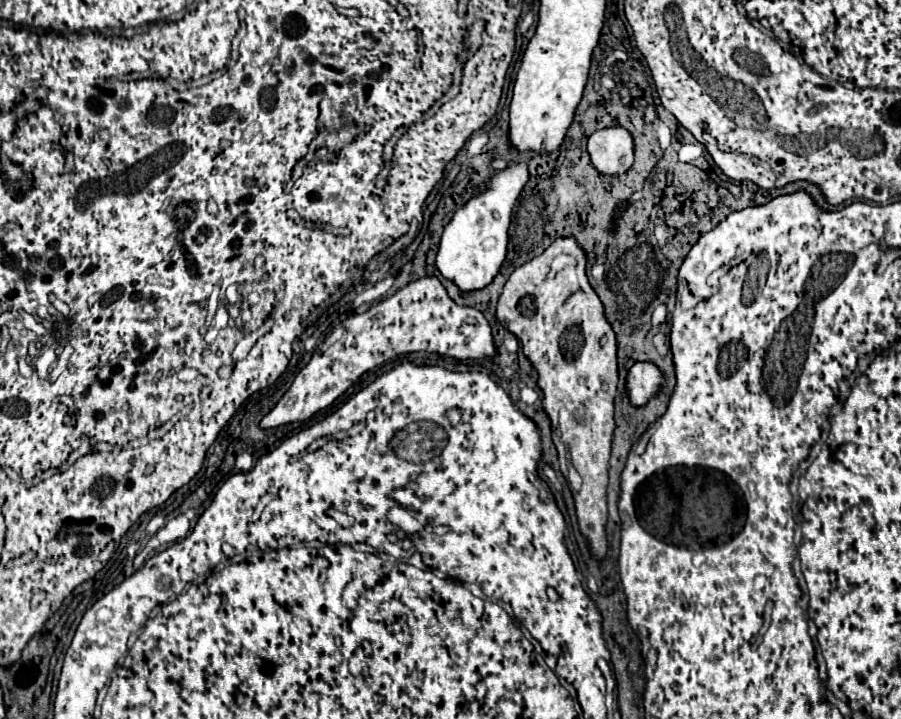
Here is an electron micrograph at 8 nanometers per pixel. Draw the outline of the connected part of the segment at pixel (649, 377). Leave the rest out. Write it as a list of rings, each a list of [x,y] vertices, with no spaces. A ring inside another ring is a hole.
[[[636,362],[630,368],[626,388],[630,392],[630,402],[634,406],[644,406],[662,386],[660,370],[650,362]]]

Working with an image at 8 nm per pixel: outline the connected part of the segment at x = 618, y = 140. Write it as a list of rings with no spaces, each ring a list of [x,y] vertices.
[[[620,126],[596,130],[588,138],[588,154],[598,172],[610,176],[624,174],[634,162],[632,136]]]

